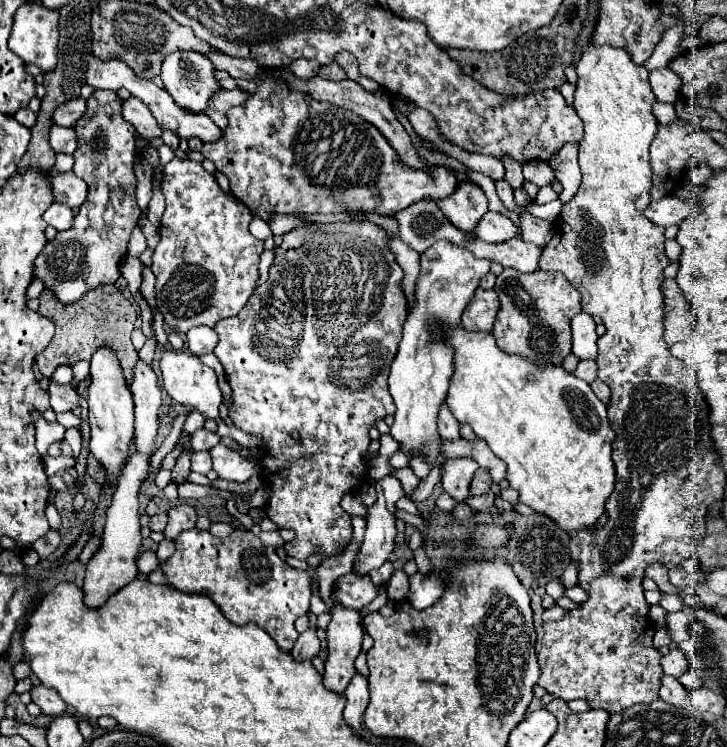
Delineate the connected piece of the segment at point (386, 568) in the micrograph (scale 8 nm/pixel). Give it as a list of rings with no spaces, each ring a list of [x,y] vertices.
[[[386,560],[386,564],[382,564],[382,566],[376,568],[374,572],[370,572],[370,578],[372,578],[372,582],[374,582],[376,586],[382,586],[382,584],[386,584],[386,582],[390,580],[392,572],[394,572],[394,566],[392,566],[390,560]]]

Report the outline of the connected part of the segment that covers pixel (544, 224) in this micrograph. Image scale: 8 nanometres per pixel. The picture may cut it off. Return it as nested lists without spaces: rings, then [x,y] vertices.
[[[528,212],[520,214],[518,220],[520,220],[520,228],[522,228],[522,240],[532,242],[532,244],[536,244],[536,246],[540,246],[540,248],[544,248],[544,246],[552,240],[552,234],[554,234],[552,222],[534,218],[534,216],[528,214]]]

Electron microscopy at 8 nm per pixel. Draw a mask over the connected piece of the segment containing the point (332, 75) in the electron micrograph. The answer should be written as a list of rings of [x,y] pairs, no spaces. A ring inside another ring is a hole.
[[[336,62],[322,66],[320,68],[320,76],[326,78],[326,80],[346,80],[346,72]]]

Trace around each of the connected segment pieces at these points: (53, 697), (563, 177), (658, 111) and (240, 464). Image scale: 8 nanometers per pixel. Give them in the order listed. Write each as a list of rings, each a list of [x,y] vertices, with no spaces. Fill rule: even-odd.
[[[38,684],[30,690],[32,694],[32,702],[36,702],[42,708],[42,714],[50,714],[50,716],[60,716],[66,710],[64,700],[58,696],[58,692],[46,688],[44,684]]]
[[[566,144],[566,146],[558,152],[558,156],[556,156],[552,168],[554,168],[556,180],[564,186],[564,190],[562,190],[562,194],[560,194],[560,202],[562,202],[562,206],[564,206],[566,202],[572,200],[574,192],[576,192],[578,186],[580,186],[578,144]]]
[[[656,100],[656,104],[654,104],[654,116],[656,116],[658,122],[662,122],[662,124],[668,122],[670,124],[670,122],[676,120],[676,110],[674,110],[672,104],[662,104],[662,102]]]
[[[218,444],[210,450],[212,454],[212,462],[214,462],[214,470],[218,472],[220,478],[224,480],[238,480],[238,482],[246,482],[256,468],[254,460],[244,458],[238,450],[228,448],[224,444]]]

